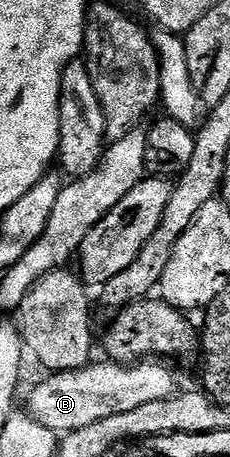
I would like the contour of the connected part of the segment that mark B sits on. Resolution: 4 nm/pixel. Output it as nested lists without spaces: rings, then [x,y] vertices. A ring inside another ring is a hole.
[[[139,361],[133,365],[101,362],[47,374],[50,376],[43,383],[36,384],[30,395],[30,418],[44,425],[44,429],[65,433],[104,421],[104,417],[116,417],[116,413],[128,413],[139,405],[148,405],[148,401],[168,399],[179,390],[178,379],[172,368],[162,364],[165,362]]]

